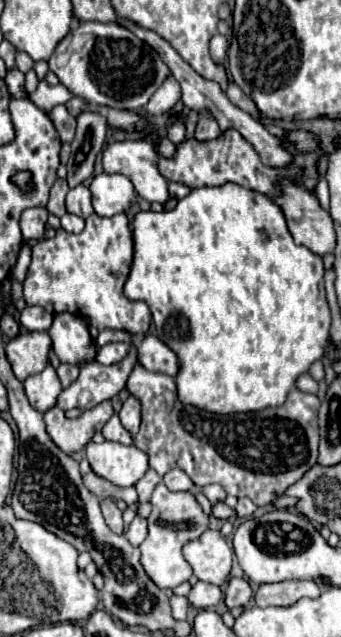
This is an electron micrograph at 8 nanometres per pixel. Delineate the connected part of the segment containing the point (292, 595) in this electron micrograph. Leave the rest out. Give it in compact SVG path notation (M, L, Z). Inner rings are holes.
M280 581L260 585L254 593L254 601L258 607L290 607L302 597L320 597L322 589L316 581Z

